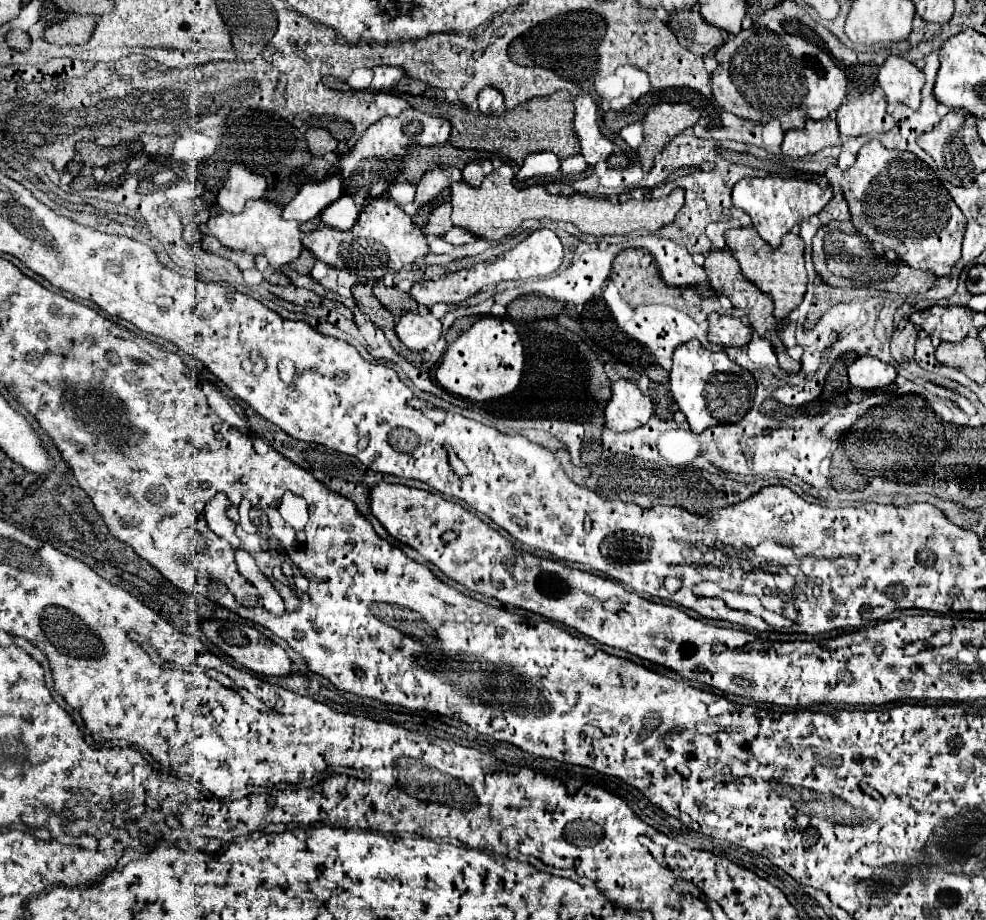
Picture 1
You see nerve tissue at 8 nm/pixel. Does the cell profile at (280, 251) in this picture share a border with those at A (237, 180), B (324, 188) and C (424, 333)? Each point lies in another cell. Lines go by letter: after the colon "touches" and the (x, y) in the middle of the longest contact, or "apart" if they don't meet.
A: touches (244, 207)
B: touches (290, 219)
C: apart

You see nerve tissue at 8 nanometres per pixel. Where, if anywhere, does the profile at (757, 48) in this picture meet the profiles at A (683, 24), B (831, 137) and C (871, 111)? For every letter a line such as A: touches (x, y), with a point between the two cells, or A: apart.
A: touches (723, 42)
B: touches (805, 123)
C: touches (841, 102)

